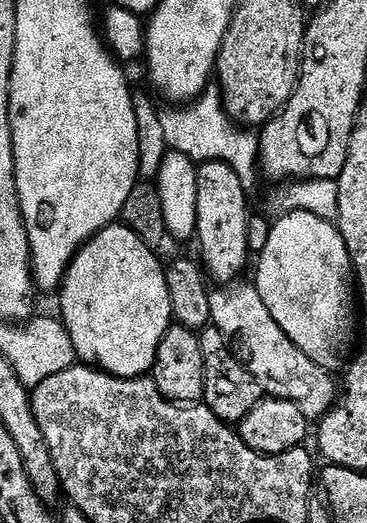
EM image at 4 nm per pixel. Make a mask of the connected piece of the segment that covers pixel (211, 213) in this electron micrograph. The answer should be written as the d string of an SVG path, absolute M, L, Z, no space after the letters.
M217 160L197 167L197 228L195 239L200 240L200 256L207 275L220 286L241 279L240 271L248 264L248 209L249 189L242 186L242 178Z

